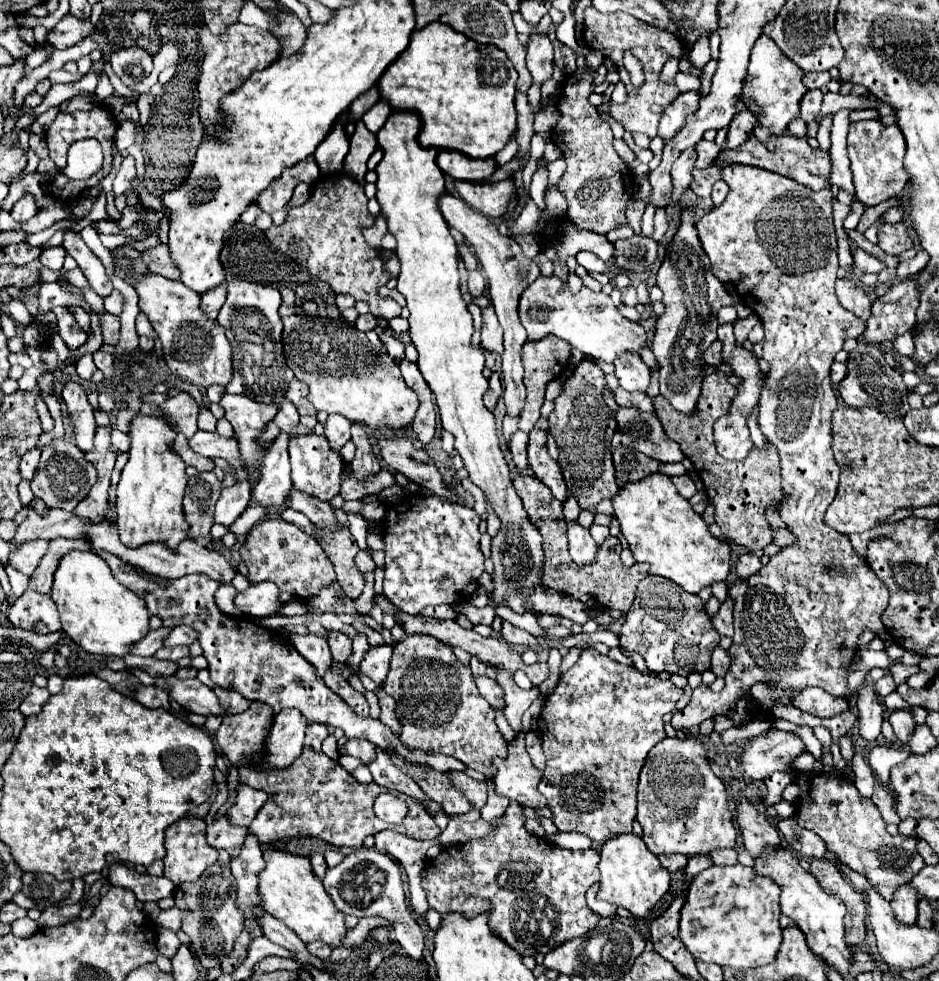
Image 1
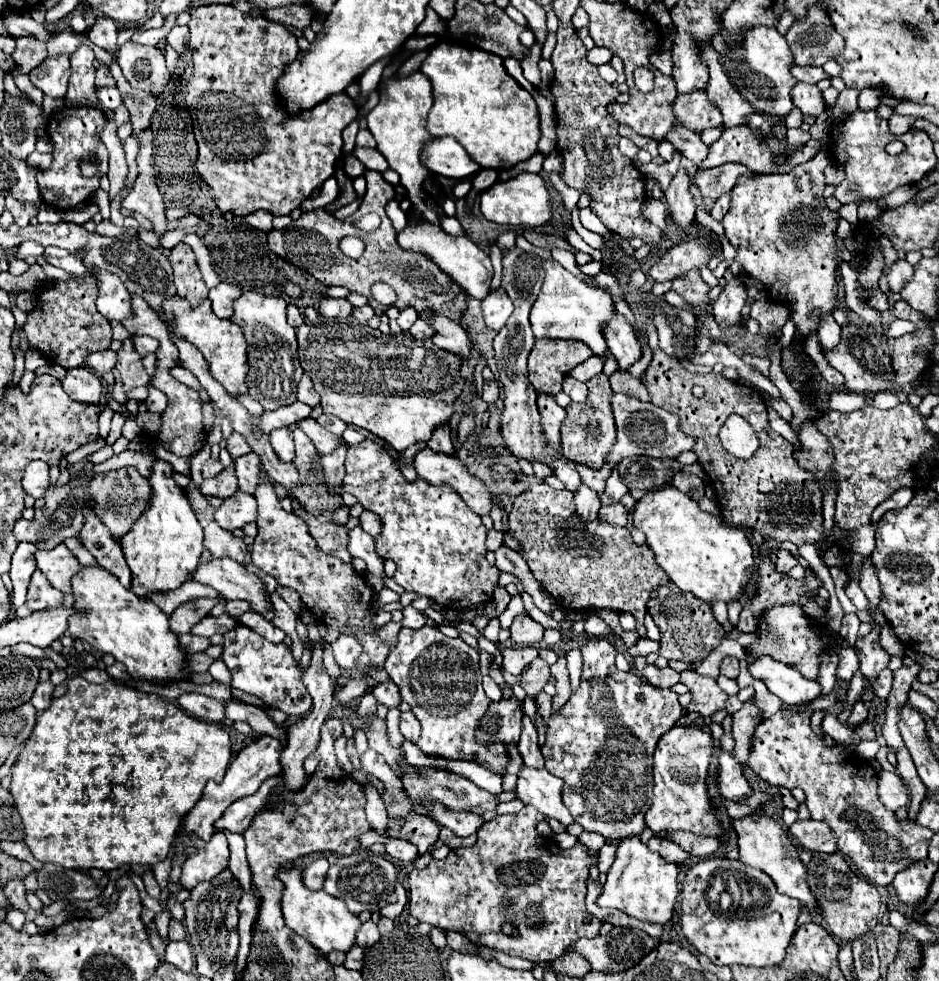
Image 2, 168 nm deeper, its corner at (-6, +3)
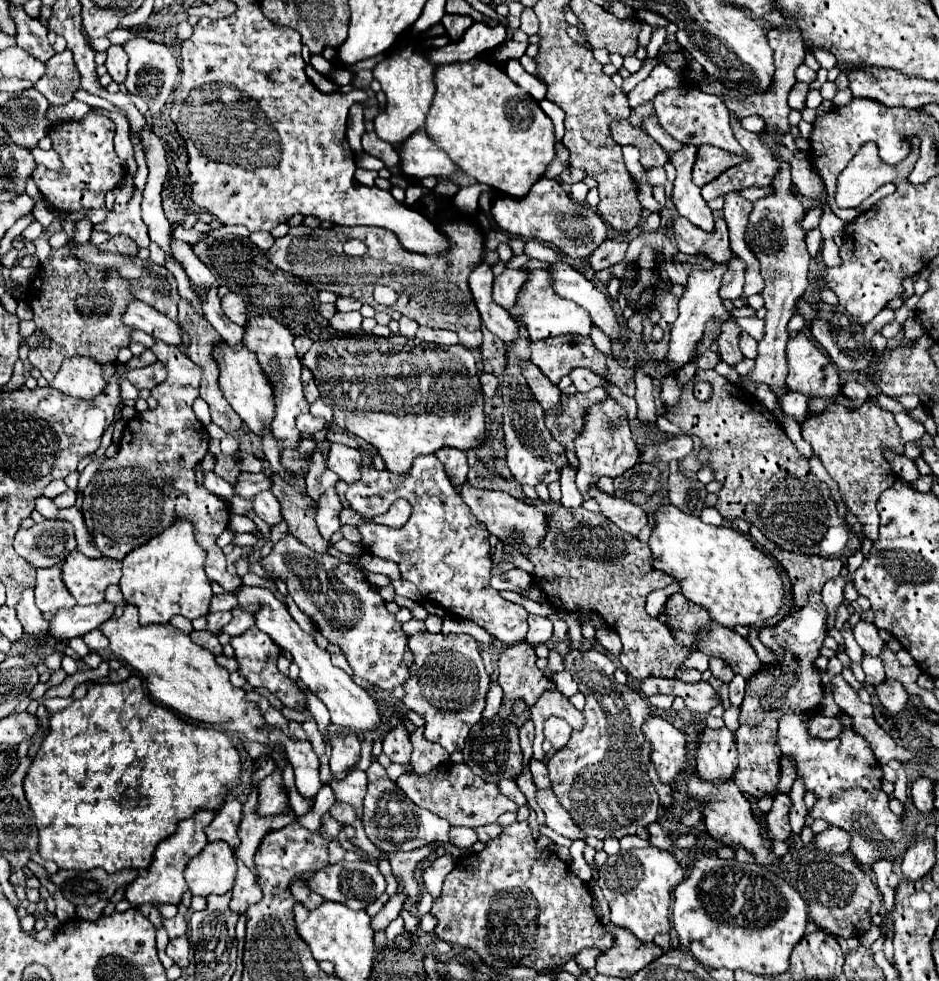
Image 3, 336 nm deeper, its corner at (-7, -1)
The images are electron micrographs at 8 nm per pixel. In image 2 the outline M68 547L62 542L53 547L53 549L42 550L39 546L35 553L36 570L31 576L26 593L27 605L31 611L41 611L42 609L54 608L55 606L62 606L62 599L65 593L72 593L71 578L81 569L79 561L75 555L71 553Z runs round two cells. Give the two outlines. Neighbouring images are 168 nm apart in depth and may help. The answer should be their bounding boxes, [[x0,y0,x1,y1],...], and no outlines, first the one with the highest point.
[[35,542,82,594],[24,570,63,612]]

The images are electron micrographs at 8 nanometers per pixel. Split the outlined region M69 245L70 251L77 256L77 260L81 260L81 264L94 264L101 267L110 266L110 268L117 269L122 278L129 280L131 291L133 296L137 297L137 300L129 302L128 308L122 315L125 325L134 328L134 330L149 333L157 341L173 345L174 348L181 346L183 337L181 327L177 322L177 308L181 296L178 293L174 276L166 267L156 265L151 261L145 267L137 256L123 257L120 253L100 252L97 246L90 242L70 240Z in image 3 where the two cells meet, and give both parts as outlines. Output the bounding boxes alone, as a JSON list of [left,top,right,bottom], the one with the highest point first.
[[69,240,181,320],[122,300,182,348]]

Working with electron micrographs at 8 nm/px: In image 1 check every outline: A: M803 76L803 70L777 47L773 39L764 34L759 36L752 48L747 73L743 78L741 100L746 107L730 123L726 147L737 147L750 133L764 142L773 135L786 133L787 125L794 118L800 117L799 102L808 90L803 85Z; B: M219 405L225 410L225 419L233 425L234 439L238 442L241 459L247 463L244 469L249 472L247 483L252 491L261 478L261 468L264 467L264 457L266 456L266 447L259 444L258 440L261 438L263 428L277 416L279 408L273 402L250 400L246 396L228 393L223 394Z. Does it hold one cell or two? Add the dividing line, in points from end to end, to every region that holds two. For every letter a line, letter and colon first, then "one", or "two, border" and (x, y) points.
A: two, border (745, 107), (756, 120), (753, 125), (753, 132)
B: one

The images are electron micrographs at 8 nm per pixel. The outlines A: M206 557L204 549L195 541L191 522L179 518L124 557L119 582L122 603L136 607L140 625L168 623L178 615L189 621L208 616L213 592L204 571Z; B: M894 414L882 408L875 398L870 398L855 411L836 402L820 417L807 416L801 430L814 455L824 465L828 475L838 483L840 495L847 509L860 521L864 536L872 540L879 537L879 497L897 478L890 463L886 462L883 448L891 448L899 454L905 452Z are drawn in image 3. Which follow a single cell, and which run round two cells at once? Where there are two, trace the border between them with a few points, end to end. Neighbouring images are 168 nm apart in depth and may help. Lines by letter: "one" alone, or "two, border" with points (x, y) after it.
A: one
B: one

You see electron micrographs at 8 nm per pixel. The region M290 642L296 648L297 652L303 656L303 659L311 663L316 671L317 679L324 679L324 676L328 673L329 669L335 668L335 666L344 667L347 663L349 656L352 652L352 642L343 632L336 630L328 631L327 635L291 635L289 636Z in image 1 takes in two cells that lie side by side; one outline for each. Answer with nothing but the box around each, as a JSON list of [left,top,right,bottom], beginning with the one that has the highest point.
[[326,629,352,667],[289,635,335,680]]

